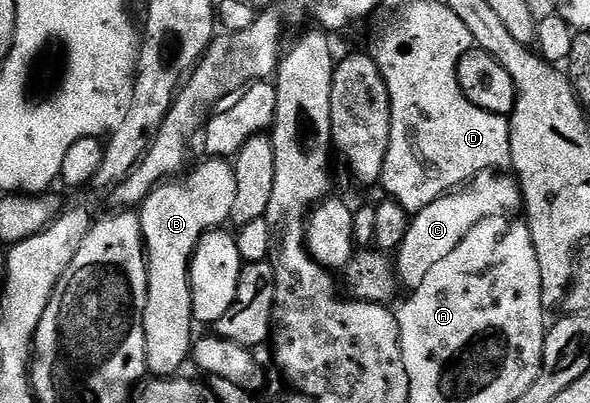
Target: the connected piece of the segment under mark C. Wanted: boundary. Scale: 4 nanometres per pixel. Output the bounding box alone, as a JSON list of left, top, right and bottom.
[394,172,521,291]

